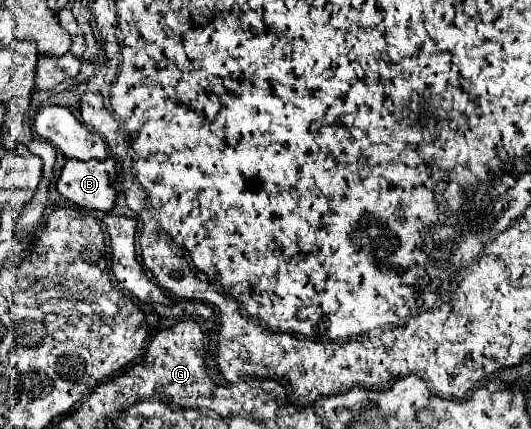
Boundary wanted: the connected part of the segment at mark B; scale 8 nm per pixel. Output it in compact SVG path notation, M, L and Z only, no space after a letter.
M66 161L56 181L58 193L82 209L110 211L116 201L116 191L110 181L116 177L116 161Z

